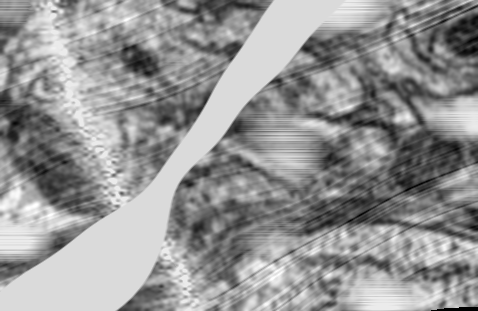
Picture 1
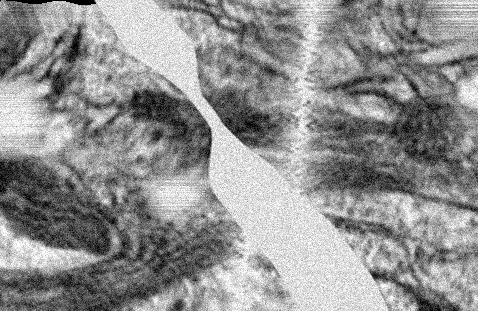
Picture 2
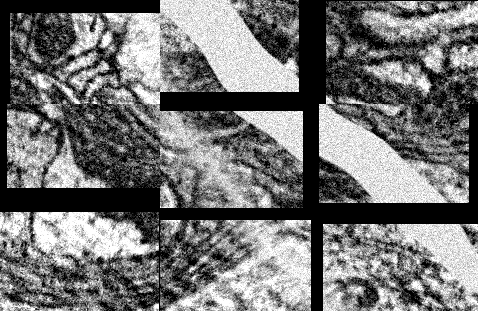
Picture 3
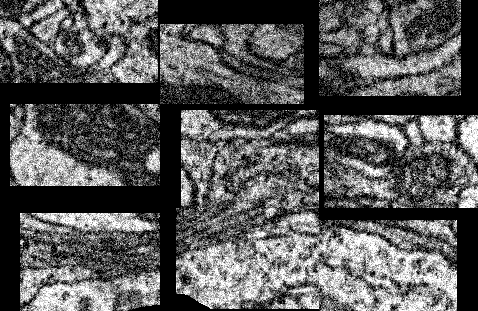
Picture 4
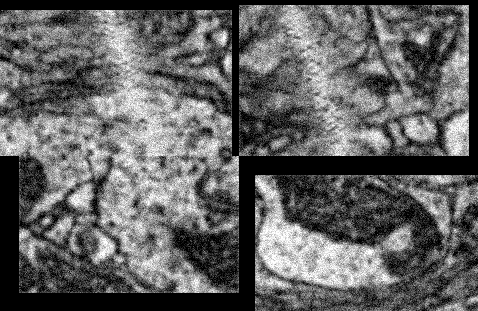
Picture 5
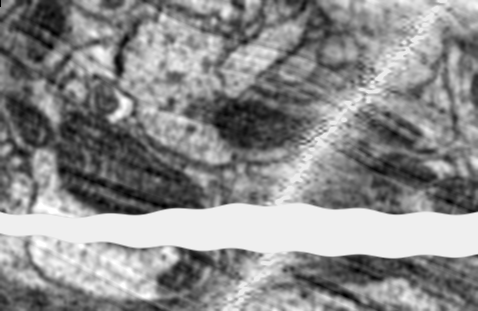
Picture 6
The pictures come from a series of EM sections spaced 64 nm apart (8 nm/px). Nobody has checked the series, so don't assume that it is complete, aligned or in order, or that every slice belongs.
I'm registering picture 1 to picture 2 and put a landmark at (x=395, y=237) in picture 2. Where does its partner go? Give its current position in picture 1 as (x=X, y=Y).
(x=380, y=263)

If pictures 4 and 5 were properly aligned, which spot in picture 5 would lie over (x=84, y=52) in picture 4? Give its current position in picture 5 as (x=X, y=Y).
(x=100, y=248)

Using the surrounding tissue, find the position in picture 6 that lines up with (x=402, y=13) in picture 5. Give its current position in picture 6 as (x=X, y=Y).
(x=475, y=29)

